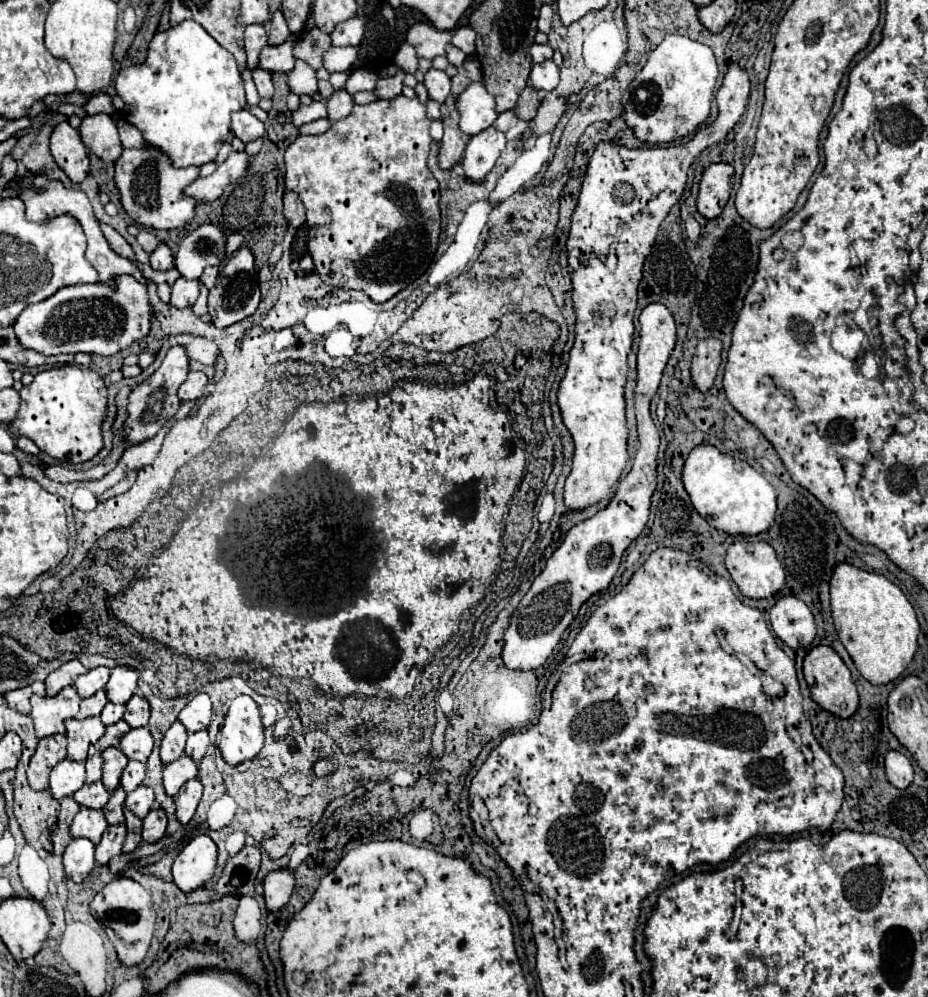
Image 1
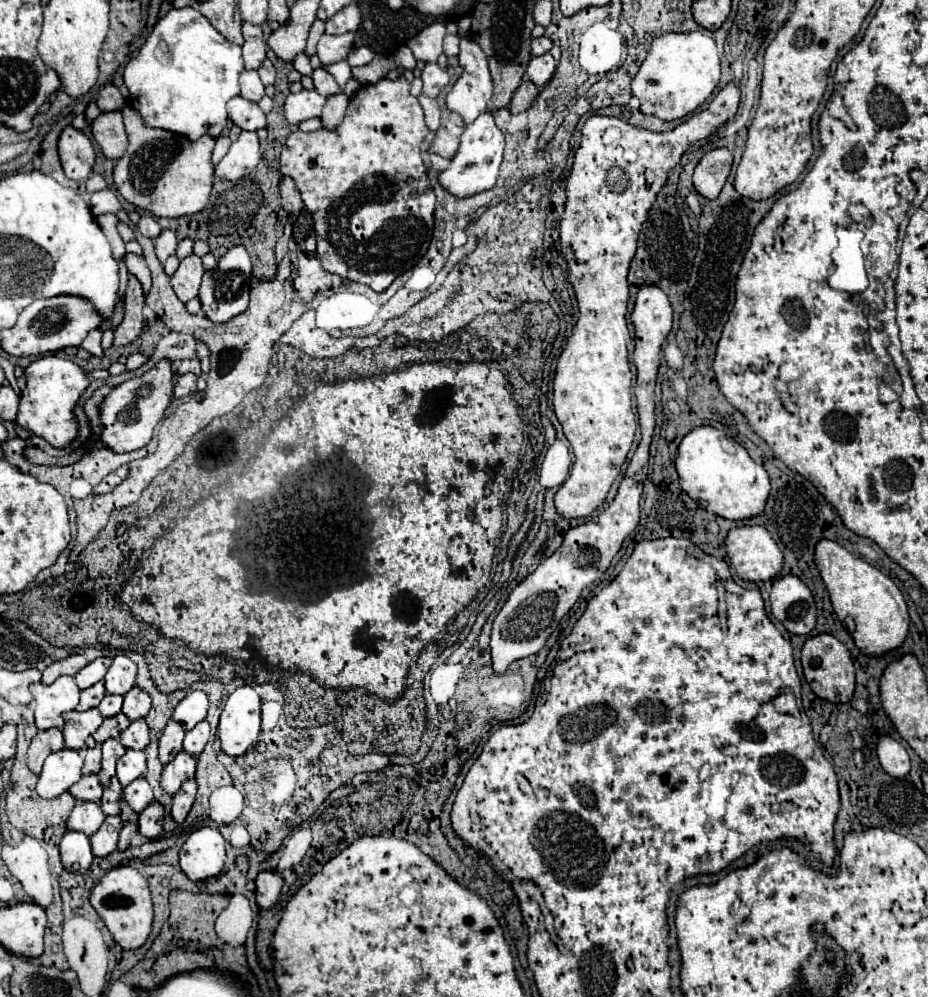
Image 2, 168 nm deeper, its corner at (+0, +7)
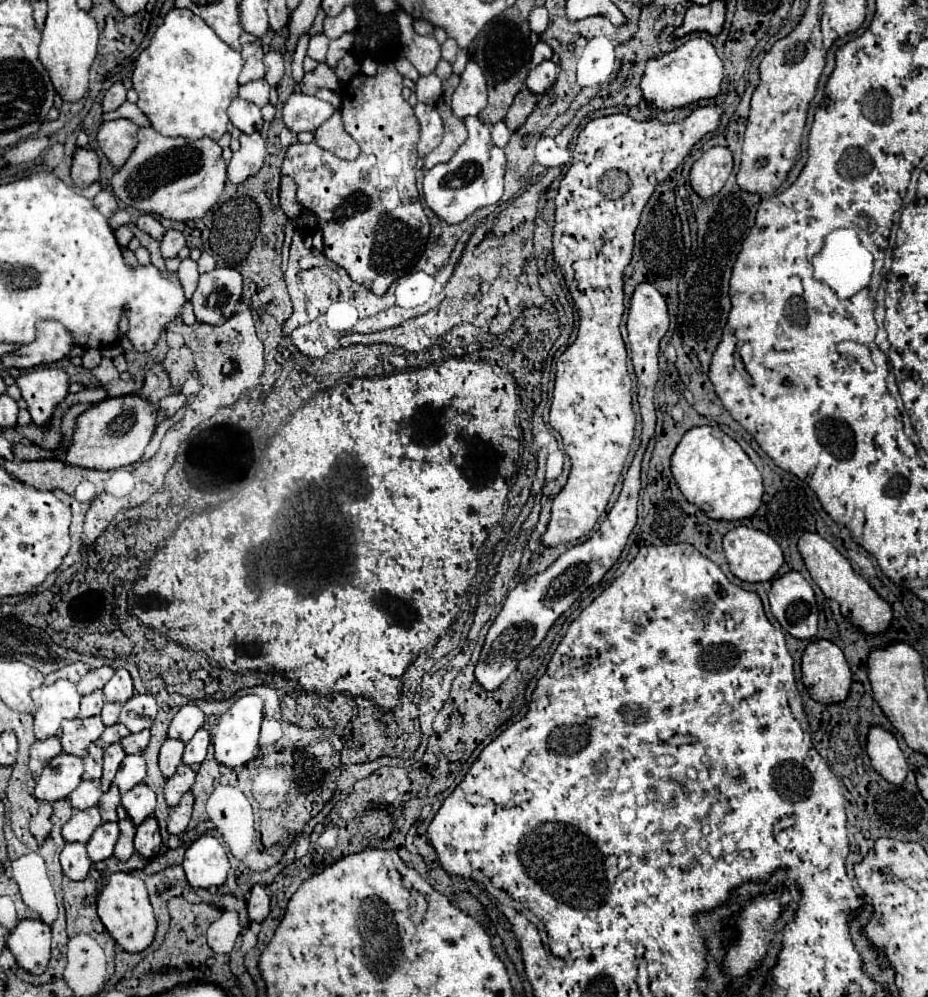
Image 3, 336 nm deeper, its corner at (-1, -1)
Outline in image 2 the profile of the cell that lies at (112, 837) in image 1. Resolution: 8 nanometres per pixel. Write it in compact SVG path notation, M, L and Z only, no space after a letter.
M106 817L102 827L90 837L90 841L92 841L92 853L96 857L110 855L116 849L120 829L122 829L122 819L120 817Z

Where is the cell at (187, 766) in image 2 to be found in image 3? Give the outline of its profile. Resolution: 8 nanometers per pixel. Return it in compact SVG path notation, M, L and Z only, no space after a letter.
M181 763L177 767L177 773L167 779L167 785L165 785L165 801L167 801L167 805L175 807L179 803L181 795L187 793L193 783L195 783L195 771L189 765Z

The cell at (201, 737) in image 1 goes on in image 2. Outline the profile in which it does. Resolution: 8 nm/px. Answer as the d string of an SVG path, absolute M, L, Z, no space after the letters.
M200 721L194 729L186 731L184 751L190 753L192 757L198 757L204 751L204 745L208 739L210 739L210 725L206 721Z

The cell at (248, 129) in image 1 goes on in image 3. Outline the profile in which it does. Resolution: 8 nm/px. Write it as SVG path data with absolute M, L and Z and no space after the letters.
M233 99L229 105L229 121L243 133L255 133L263 127L261 109L245 99Z

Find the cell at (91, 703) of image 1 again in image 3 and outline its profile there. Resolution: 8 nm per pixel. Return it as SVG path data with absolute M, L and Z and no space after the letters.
M93 691L85 697L81 697L81 711L79 711L79 717L85 719L85 717L93 717L93 715L99 715L101 709L103 709L103 691Z

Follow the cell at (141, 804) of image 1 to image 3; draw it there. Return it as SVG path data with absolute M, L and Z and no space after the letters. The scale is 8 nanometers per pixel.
M139 783L121 797L121 805L139 827L139 823L143 823L143 819L151 817L155 811L155 793L145 783Z

